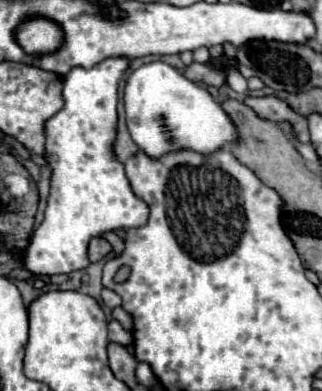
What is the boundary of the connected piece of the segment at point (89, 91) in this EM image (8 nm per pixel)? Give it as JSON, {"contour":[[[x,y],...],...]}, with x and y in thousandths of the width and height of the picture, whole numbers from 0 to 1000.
{"contour":[[[339,146],[283,176],[233,171],[196,197],[202,269],[140,320],[140,340],[146,340],[140,402],[165,427],[165,453],[158,453],[158,494],[140,535],[140,560],[121,575],[121,586],[102,596],[90,642],[78,652],[78,678],[96,698],[171,703],[171,698],[220,698],[233,688],[258,688],[276,678],[270,627],[283,606],[301,606],[320,591],[432,581],[463,555],[457,524],[419,504],[388,453],[382,422],[357,412],[345,391],[345,366],[357,361],[357,325],[363,325],[363,228],[376,192],[394,176],[401,176],[394,146]]]}

